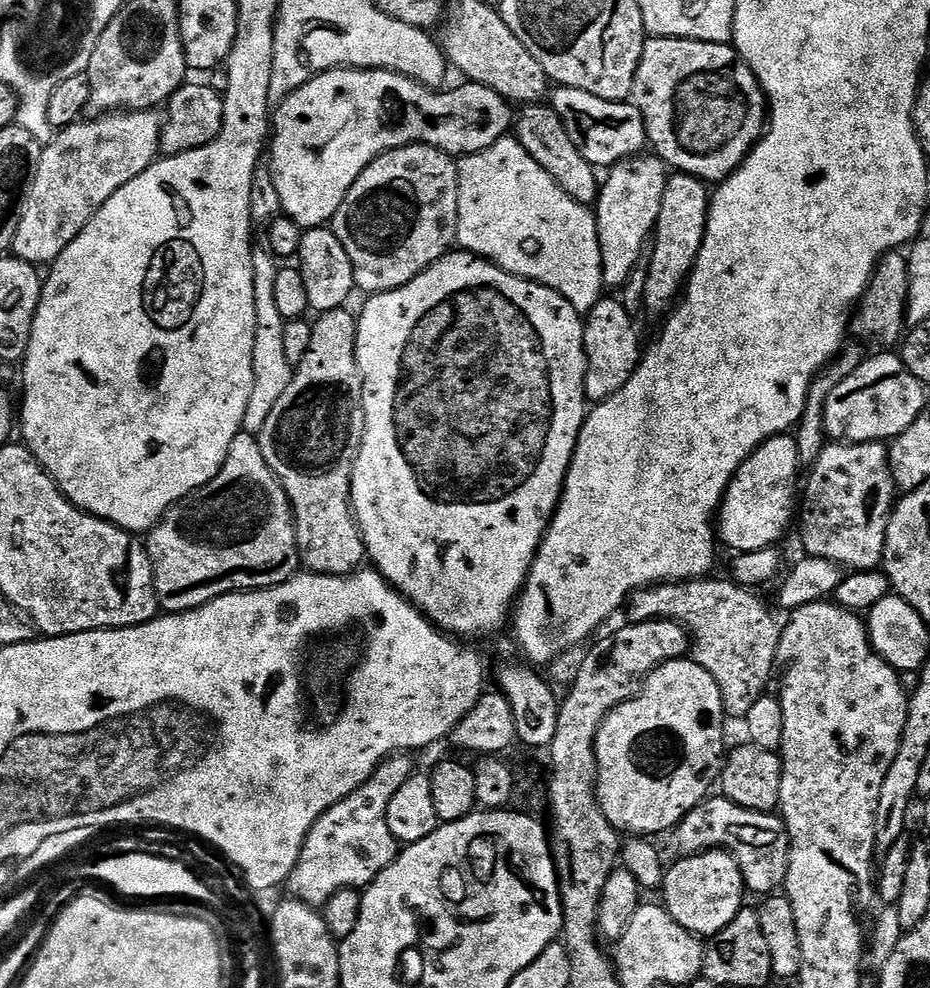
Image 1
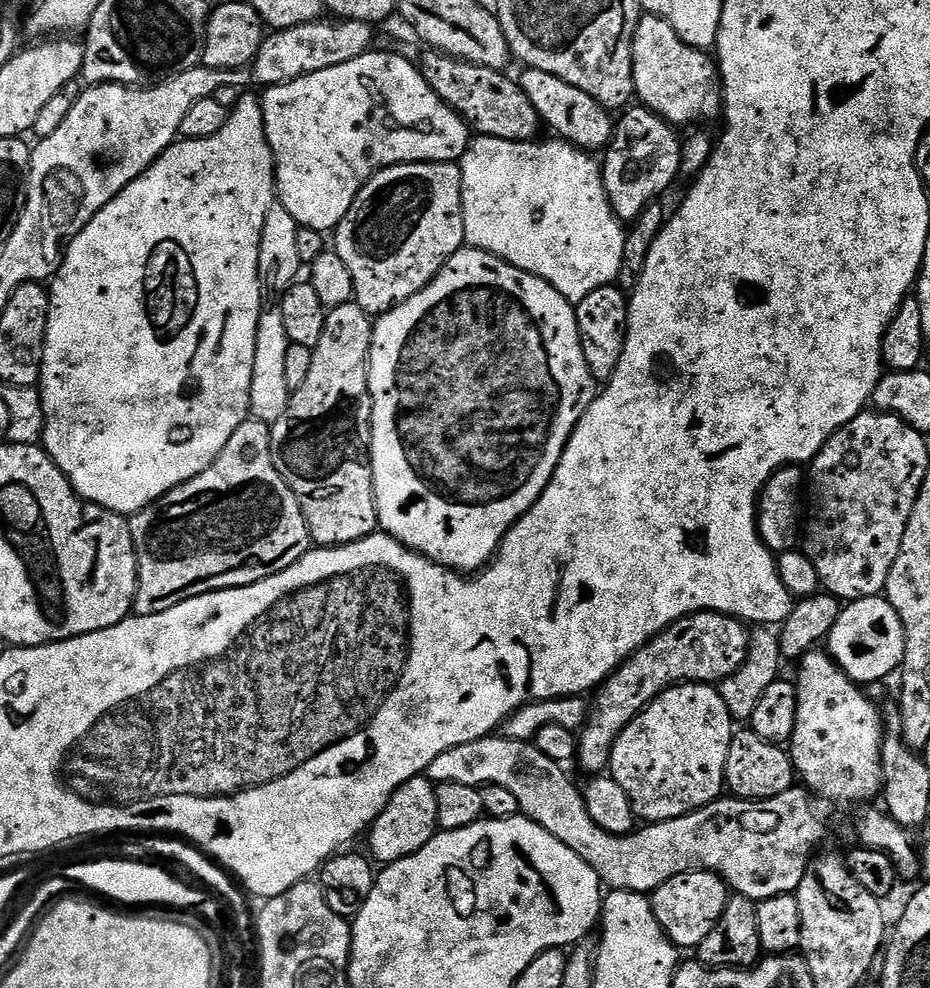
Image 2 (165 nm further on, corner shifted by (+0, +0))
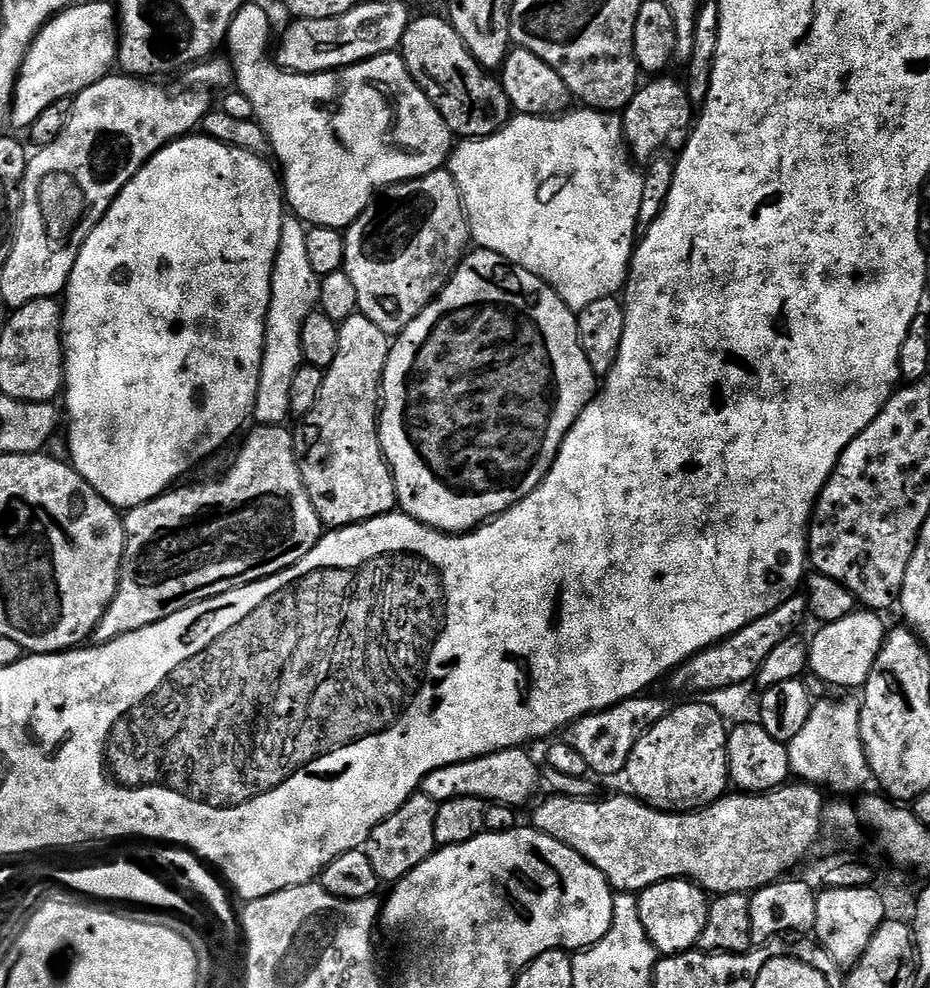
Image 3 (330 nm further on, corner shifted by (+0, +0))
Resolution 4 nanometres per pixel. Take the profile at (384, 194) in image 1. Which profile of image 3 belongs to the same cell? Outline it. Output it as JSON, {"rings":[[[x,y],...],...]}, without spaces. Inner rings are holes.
{"rings":[[[451,171],[431,172],[422,178],[414,178],[401,184],[388,185],[373,199],[372,203],[368,205],[368,209],[347,228],[344,232],[344,241],[346,242],[346,258],[342,270],[350,278],[350,282],[354,282],[354,290],[358,290],[359,315],[370,318],[370,322],[374,322],[374,326],[378,326],[378,330],[385,332],[389,338],[399,336],[400,332],[406,330],[406,326],[410,326],[410,322],[414,322],[414,318],[418,318],[418,314],[422,314],[422,310],[426,305],[443,290],[470,248],[468,218],[464,215],[464,199],[460,196],[460,191],[454,182]]]}

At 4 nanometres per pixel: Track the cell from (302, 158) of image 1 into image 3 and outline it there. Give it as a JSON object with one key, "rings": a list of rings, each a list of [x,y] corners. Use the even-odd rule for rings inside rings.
{"rings":[[[245,2],[242,10],[238,10],[238,14],[234,14],[234,22],[230,22],[230,30],[228,31],[227,48],[226,56],[232,61],[235,87],[242,94],[246,94],[246,98],[250,98],[250,106],[254,106],[254,119],[257,124],[262,126],[264,133],[268,135],[271,151],[276,151],[276,156],[280,159],[278,168],[282,173],[282,187],[287,207],[297,218],[303,220],[305,225],[330,226],[331,228],[347,230],[368,209],[368,205],[372,203],[377,193],[387,188],[388,185],[422,178],[426,174],[441,171],[445,167],[454,147],[452,132],[446,126],[442,114],[438,114],[436,107],[428,101],[428,95],[416,85],[414,78],[406,70],[403,58],[396,52],[387,52],[381,56],[375,56],[362,61],[361,64],[351,64],[349,68],[337,68],[334,72],[319,72],[309,76],[299,76],[296,72],[285,72],[270,59],[270,44],[268,48],[267,38],[260,36],[260,8],[252,2]]]}

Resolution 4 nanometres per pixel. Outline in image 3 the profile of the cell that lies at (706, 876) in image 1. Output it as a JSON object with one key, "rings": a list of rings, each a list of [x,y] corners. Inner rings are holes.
{"rings":[[[663,880],[644,889],[638,899],[640,921],[661,957],[679,956],[681,952],[693,951],[699,945],[710,903],[709,893],[699,884],[693,884],[691,880]]]}

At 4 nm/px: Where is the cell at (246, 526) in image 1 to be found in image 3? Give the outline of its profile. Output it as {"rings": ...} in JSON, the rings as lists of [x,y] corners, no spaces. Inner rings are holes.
{"rings":[[[256,426],[253,429],[253,432],[245,438],[244,445],[241,446],[240,453],[237,454],[236,461],[232,464],[232,469],[225,476],[220,476],[217,480],[208,480],[205,484],[192,484],[189,488],[173,487],[164,495],[154,498],[142,506],[127,509],[126,515],[123,517],[124,557],[120,567],[118,590],[114,594],[102,622],[98,622],[96,627],[94,640],[97,645],[110,642],[122,634],[142,630],[162,618],[170,618],[170,614],[178,614],[178,610],[186,610],[192,604],[209,600],[218,594],[226,594],[230,590],[241,588],[250,582],[265,580],[268,576],[273,576],[290,566],[294,566],[294,562],[306,558],[306,554],[310,554],[310,550],[314,550],[314,546],[322,535],[322,525],[314,506],[310,502],[310,494],[302,482],[300,463],[296,460],[295,435],[291,431],[287,432],[287,427],[284,426]]]}

